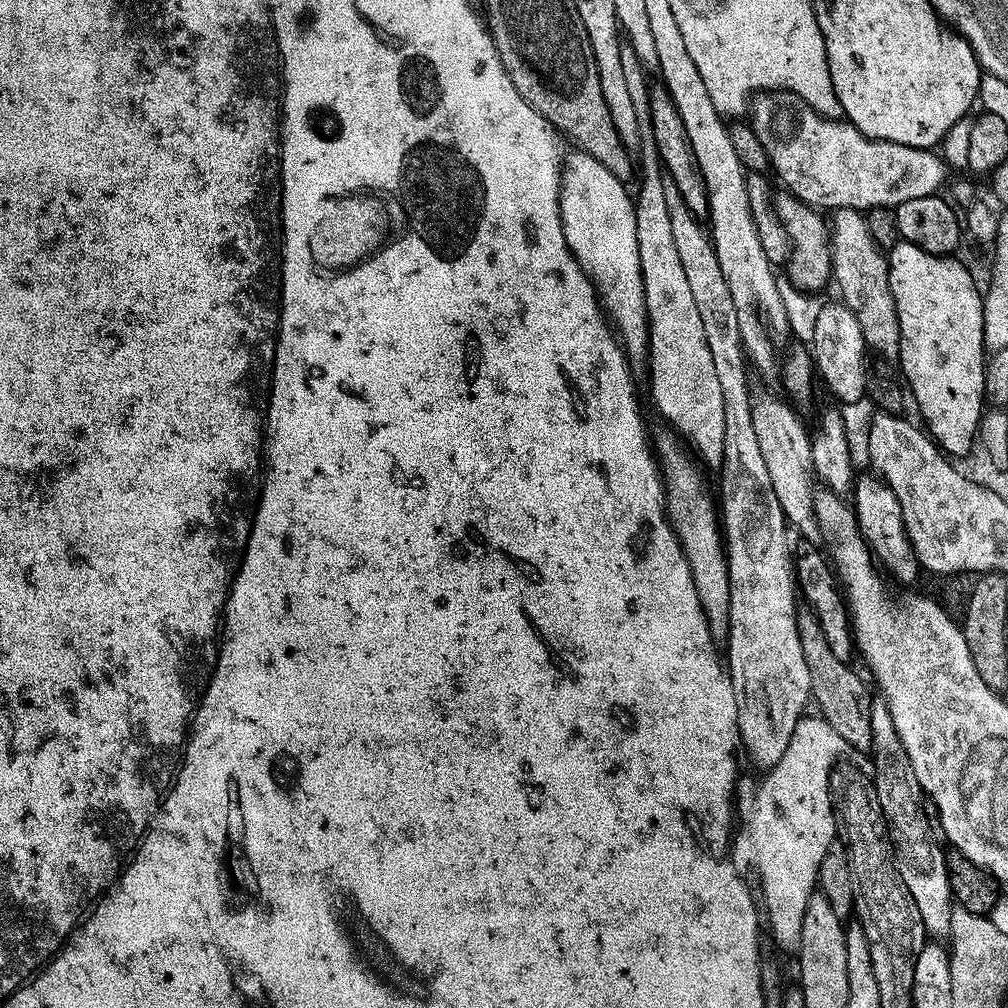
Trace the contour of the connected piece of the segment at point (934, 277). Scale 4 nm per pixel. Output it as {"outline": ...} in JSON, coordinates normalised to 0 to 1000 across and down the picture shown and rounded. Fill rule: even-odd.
{"outline":[[[894,238],[888,242],[880,251],[881,271],[883,272],[883,292],[887,292],[887,304],[891,308],[891,323],[893,324],[893,356],[891,364],[897,368],[897,373],[901,376],[899,379],[900,388],[909,396],[909,401],[913,404],[913,413],[918,417],[919,428],[926,437],[929,438],[934,448],[941,453],[956,451],[963,444],[964,436],[972,428],[972,417],[974,410],[978,405],[978,394],[976,392],[976,366],[978,364],[978,338],[976,335],[976,294],[974,290],[968,287],[968,278],[960,271],[960,266],[952,258],[944,258],[943,253],[928,254],[903,240]]]}

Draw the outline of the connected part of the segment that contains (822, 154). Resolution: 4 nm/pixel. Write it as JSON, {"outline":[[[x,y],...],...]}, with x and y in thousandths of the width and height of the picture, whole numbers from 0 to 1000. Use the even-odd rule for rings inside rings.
{"outline":[[[758,89],[753,92],[745,100],[744,103],[744,124],[745,127],[752,135],[752,139],[756,145],[759,146],[760,153],[762,154],[765,168],[778,182],[777,186],[781,189],[785,190],[787,194],[791,194],[798,202],[805,202],[807,206],[811,208],[828,208],[831,206],[851,206],[854,208],[860,208],[863,206],[888,206],[890,202],[895,200],[903,200],[903,196],[915,196],[916,194],[924,194],[930,189],[929,187],[937,179],[937,167],[938,163],[936,158],[928,150],[920,147],[908,147],[907,145],[895,145],[894,143],[888,143],[887,141],[879,141],[878,139],[864,139],[861,135],[856,135],[850,127],[845,123],[842,123],[840,118],[837,117],[822,117],[815,114],[813,111],[810,111],[802,102],[794,98],[786,91],[779,91],[777,89]]]}

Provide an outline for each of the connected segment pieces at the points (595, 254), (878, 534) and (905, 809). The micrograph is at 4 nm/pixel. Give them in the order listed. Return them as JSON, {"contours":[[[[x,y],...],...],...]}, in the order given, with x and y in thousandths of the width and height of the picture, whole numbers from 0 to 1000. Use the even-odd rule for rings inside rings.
{"contours":[[[[567,149],[558,163],[556,176],[556,219],[563,247],[570,254],[575,267],[587,279],[592,295],[613,334],[624,362],[638,362],[643,356],[643,313],[637,284],[637,268],[634,264],[633,232],[631,231],[632,207],[627,206],[620,180],[614,179],[597,161],[590,159],[584,151]]],[[[850,471],[847,476],[847,507],[849,518],[865,551],[874,561],[878,560],[893,575],[905,575],[911,568],[911,557],[905,540],[901,537],[901,528],[897,524],[895,502],[891,502],[891,494],[887,494],[887,486],[872,471]],[[874,556],[874,557],[873,557]]],[[[871,716],[866,719],[864,745],[869,746],[867,781],[877,805],[877,816],[881,818],[881,832],[887,842],[887,860],[892,872],[900,879],[905,896],[909,898],[918,926],[925,931],[939,930],[942,926],[946,892],[940,874],[938,845],[938,842],[933,842],[934,834],[931,832],[930,822],[927,817],[925,822],[925,817],[917,807],[919,787],[907,768],[903,748],[899,748],[899,740],[895,740],[889,721],[884,716]]]]}

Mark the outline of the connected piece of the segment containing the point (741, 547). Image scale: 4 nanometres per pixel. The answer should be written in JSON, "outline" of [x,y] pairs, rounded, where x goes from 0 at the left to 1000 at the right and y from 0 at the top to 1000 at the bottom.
{"outline":[[[660,182],[657,187],[661,194],[661,205],[664,208],[666,231],[669,232],[670,247],[673,248],[674,259],[677,260],[677,269],[681,272],[681,277],[685,283],[685,289],[688,295],[688,300],[692,307],[692,313],[696,314],[696,323],[700,330],[700,340],[704,342],[704,355],[708,359],[708,368],[712,375],[712,380],[716,386],[716,407],[720,407],[720,435],[718,436],[718,456],[712,462],[714,468],[714,496],[712,492],[712,506],[716,515],[716,535],[722,553],[722,576],[724,577],[724,609],[722,610],[722,629],[720,640],[722,639],[722,651],[720,647],[720,666],[722,672],[726,675],[728,688],[730,689],[730,721],[732,729],[738,733],[738,738],[744,743],[744,754],[747,759],[752,758],[756,764],[761,764],[769,760],[773,752],[782,742],[786,742],[785,729],[788,728],[788,722],[791,720],[795,711],[799,709],[798,701],[804,698],[806,694],[806,679],[808,670],[806,670],[807,660],[796,649],[796,637],[794,636],[794,626],[790,620],[792,602],[790,603],[790,587],[792,591],[792,577],[788,572],[788,552],[782,549],[782,528],[784,521],[778,514],[778,507],[772,498],[772,490],[768,490],[768,482],[764,482],[764,466],[760,466],[760,458],[756,454],[756,446],[752,446],[752,434],[748,432],[748,415],[746,414],[747,390],[742,390],[742,367],[744,360],[739,353],[738,345],[735,341],[732,325],[732,307],[728,304],[727,293],[720,282],[719,273],[716,272],[715,262],[712,260],[712,252],[706,244],[703,231],[699,223],[688,214],[687,209],[677,200],[677,192],[673,192],[673,185],[667,182]]]}

